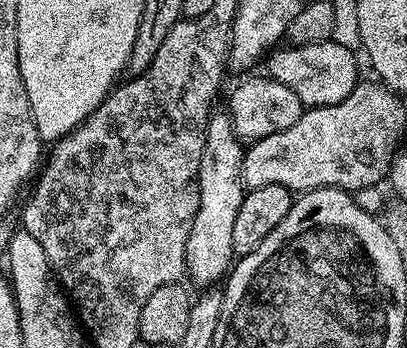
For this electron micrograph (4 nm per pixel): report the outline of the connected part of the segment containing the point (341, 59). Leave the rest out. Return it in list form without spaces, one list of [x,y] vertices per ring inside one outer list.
[[[336,42],[302,43],[288,45],[285,51],[273,50],[266,59],[267,78],[294,89],[298,101],[305,108],[338,105],[338,101],[346,101],[346,97],[350,97],[350,93],[356,88],[358,76],[356,67],[352,64],[351,49]]]

